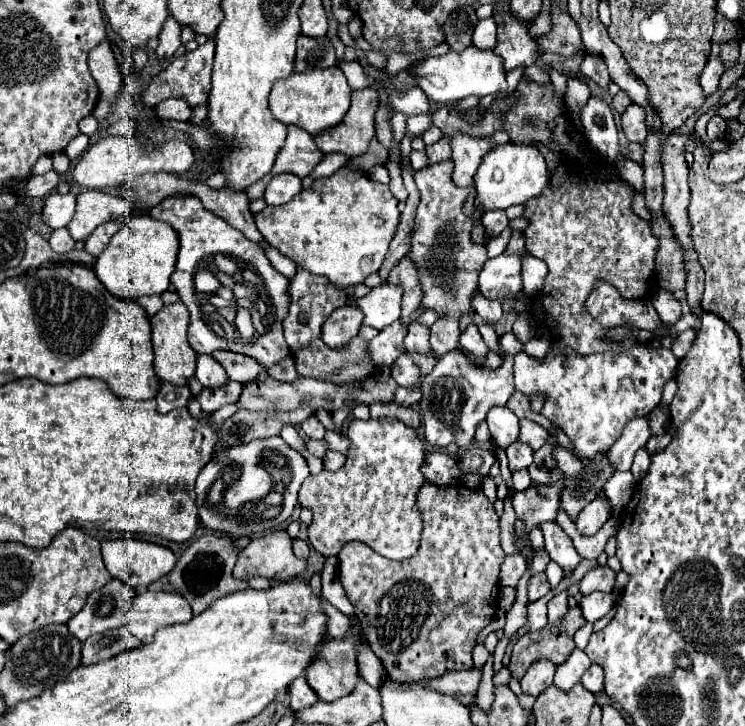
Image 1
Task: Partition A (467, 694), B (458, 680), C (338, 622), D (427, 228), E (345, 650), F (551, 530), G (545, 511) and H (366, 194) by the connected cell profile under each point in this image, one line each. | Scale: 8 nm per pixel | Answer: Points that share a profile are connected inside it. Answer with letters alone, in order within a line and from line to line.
A B
C
D
E
F
G
H

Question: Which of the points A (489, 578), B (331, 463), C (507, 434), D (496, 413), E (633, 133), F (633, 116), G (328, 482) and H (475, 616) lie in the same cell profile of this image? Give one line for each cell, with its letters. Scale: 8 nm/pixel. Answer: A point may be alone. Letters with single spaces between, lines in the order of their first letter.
A H
B
C D
E F
G

